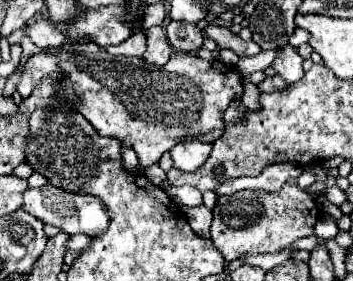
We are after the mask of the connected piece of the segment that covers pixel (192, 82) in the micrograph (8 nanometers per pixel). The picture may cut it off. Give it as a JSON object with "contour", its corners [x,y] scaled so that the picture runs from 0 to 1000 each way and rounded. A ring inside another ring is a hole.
{"contour":[[[269,153],[246,160],[184,160],[167,196],[93,196],[76,231],[65,281],[48,310],[59,345],[82,345],[93,310],[127,267],[150,281],[190,281],[207,295],[212,331],[235,352],[218,395],[286,473],[320,480],[320,495],[343,495],[343,509],[365,502],[365,523],[388,544],[394,587],[411,609],[416,594],[450,580],[456,552],[490,530],[507,502],[524,495],[575,495],[564,473],[581,473],[581,509],[603,509],[632,473],[632,402],[660,352],[671,352],[688,324],[683,267],[666,238],[632,231],[626,217],[575,217],[558,196],[535,196],[518,181],[496,181],[467,231],[416,224],[399,203],[320,203],[303,181],[280,174]]]}

